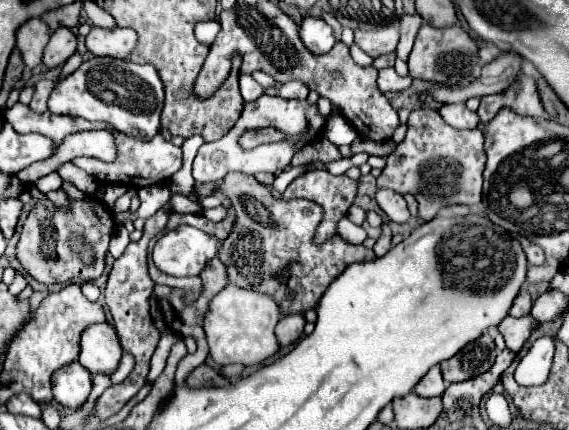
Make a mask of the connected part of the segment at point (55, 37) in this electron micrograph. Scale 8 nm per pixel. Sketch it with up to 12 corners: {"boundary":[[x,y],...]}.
{"boundary":[[69,28],[51,34],[43,64],[63,66],[77,52],[77,38]]}

